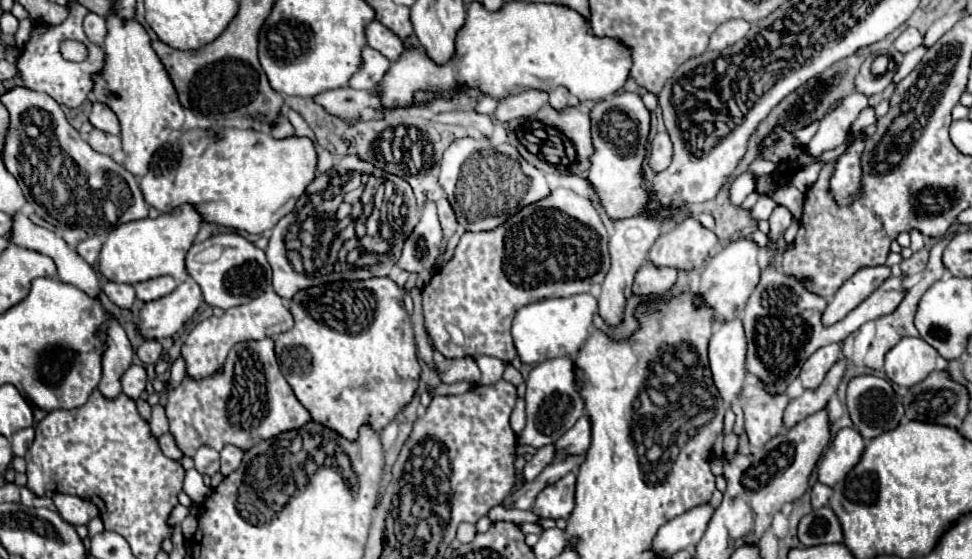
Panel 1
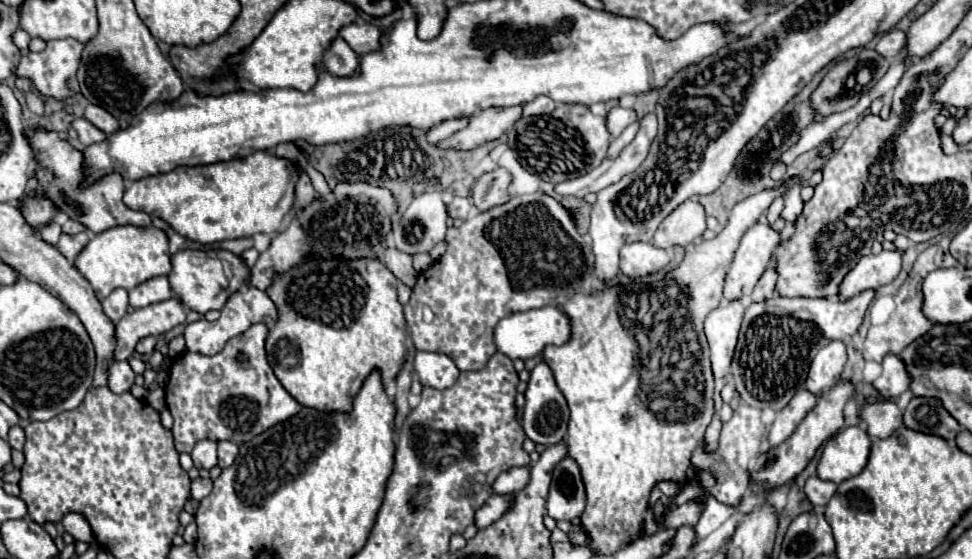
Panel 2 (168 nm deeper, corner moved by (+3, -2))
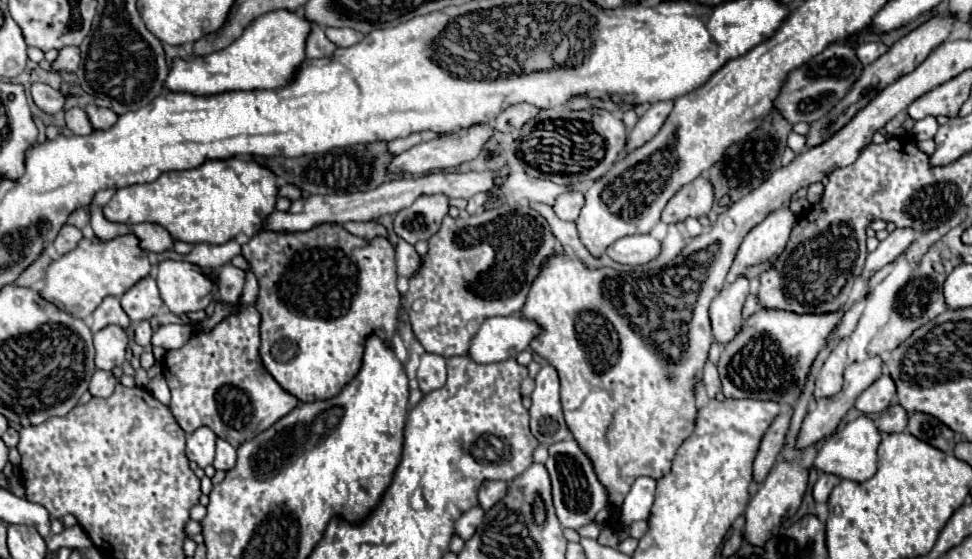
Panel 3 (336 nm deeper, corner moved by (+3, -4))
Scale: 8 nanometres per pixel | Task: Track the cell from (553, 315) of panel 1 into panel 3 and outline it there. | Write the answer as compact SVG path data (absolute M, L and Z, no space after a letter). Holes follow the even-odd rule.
M490 317L484 321L470 345L470 357L476 363L498 363L516 357L530 347L530 341L540 333L540 325L522 317Z

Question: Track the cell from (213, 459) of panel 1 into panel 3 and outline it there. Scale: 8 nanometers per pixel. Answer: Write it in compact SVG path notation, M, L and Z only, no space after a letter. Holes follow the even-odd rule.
M200 427L186 437L186 455L196 461L198 467L208 467L214 461L214 441L216 435L208 427Z

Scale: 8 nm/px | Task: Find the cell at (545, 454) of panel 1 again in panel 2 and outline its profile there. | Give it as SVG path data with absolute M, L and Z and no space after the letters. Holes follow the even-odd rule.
M514 467L514 469L498 475L498 479L492 485L492 491L496 495L516 493L526 485L526 479L528 479L528 467Z

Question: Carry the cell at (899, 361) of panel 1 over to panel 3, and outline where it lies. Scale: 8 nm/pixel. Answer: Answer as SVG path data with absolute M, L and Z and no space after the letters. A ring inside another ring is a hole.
M882 373L878 377L878 381L874 381L856 401L856 407L862 413L880 413L884 411L890 401L894 399L896 389L894 389L894 381L890 381L888 373Z

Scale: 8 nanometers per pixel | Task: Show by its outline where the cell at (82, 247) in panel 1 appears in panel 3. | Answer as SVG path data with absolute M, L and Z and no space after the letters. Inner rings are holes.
M64 225L62 231L58 233L56 241L54 241L54 249L58 255L66 255L70 253L70 249L74 249L78 245L78 241L82 239L82 231L72 227L72 225Z

